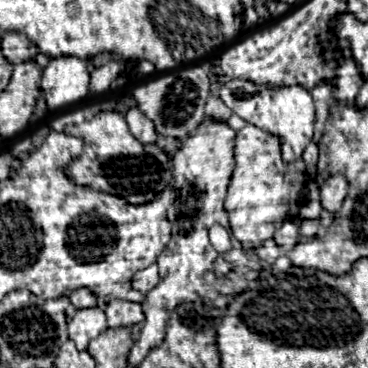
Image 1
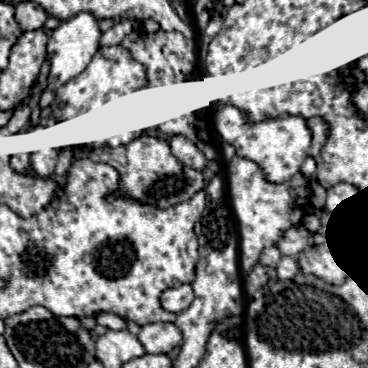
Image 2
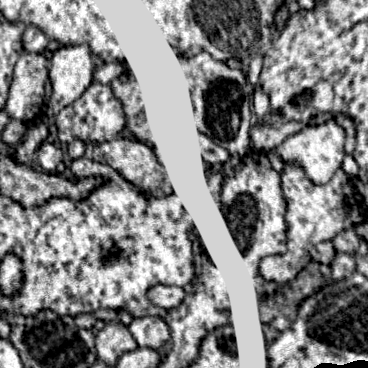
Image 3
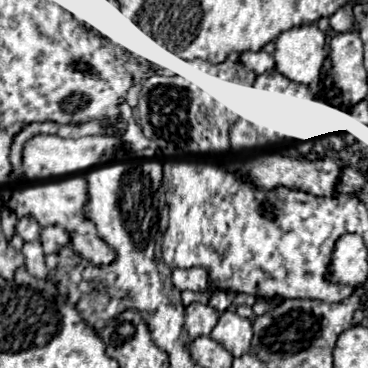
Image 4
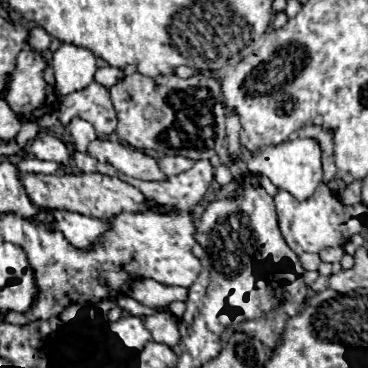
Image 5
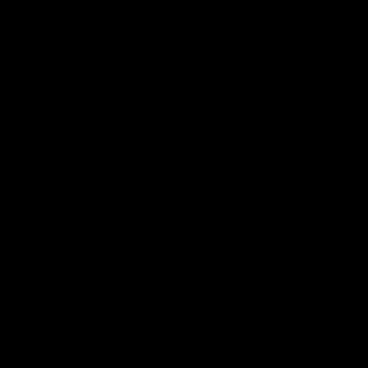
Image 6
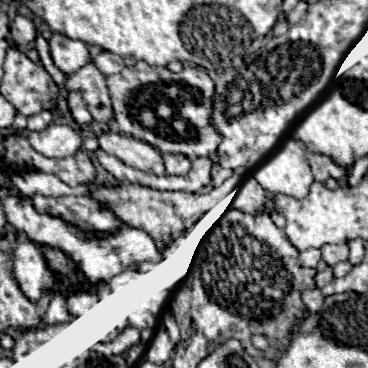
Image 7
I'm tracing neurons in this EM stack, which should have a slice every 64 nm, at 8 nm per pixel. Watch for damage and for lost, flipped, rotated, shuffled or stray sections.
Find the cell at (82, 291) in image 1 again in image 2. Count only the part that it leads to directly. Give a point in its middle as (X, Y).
(109, 321)

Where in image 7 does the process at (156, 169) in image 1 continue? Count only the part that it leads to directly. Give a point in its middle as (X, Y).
(141, 155)

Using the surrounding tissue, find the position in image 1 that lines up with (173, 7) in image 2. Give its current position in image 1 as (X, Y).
(167, 48)

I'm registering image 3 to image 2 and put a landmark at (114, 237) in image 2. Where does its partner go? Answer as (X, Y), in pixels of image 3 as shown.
(111, 231)

